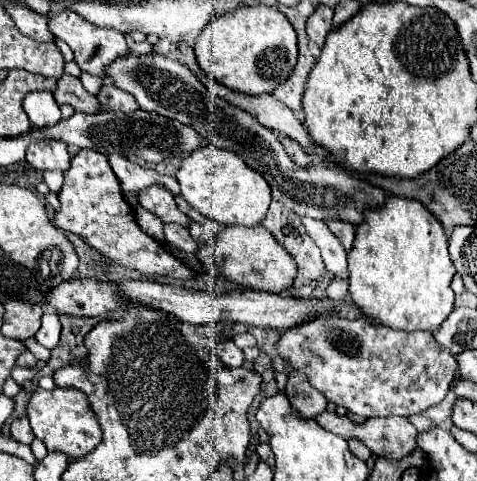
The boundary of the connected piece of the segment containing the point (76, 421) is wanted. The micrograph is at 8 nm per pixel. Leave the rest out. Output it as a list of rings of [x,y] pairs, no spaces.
[[[36,389],[28,403],[28,419],[34,435],[46,443],[48,451],[62,451],[70,459],[80,459],[90,453],[102,437],[98,419],[94,417],[86,395],[78,389]]]

